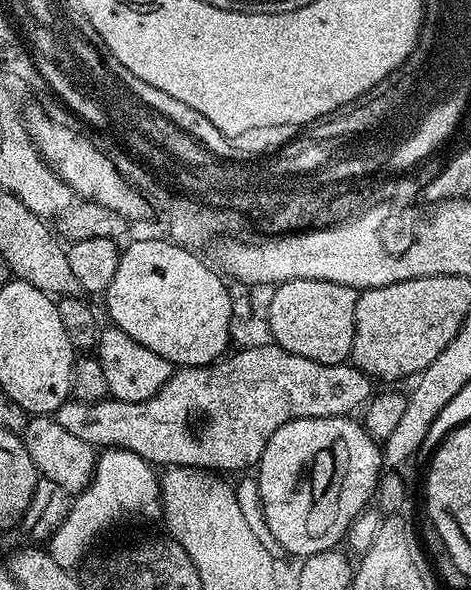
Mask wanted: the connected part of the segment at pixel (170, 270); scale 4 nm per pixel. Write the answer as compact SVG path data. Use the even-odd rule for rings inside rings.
M164 236L140 238L128 247L125 245L120 251L118 272L114 272L114 280L110 280L102 298L108 305L111 325L115 329L126 332L130 340L138 340L138 344L150 348L176 368L211 366L213 362L225 357L229 349L228 329L234 326L225 279L215 269L212 271L196 254L199 253L178 246Z

